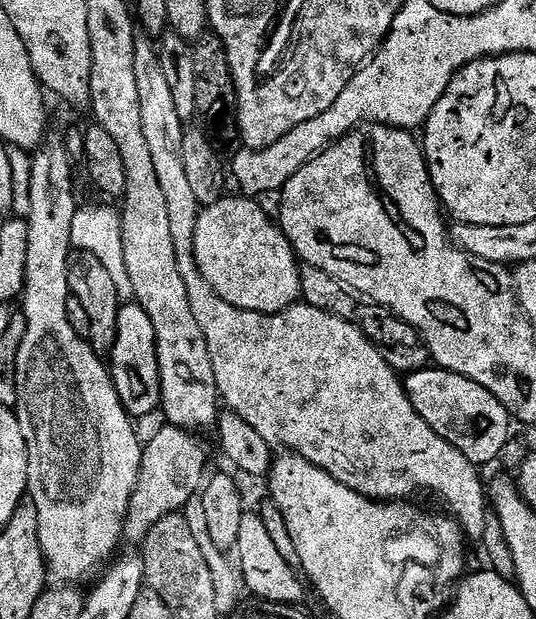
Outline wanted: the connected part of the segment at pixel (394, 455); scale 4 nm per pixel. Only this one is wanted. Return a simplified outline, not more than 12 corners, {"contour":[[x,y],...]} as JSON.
{"contour":[[136,37],[141,125],[222,405],[376,502],[489,498],[352,322],[221,300],[185,123]]}

